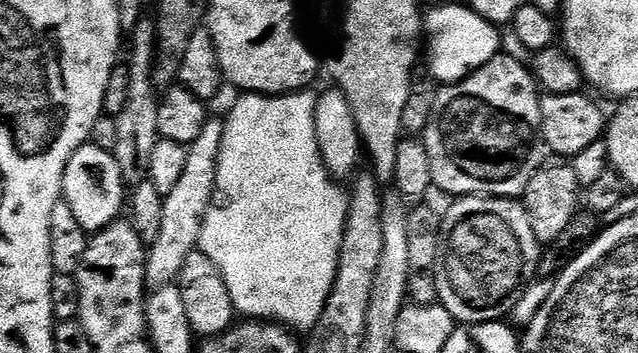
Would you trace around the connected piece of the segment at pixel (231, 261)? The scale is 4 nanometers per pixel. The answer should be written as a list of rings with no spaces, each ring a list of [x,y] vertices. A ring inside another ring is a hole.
[[[303,90],[280,96],[263,96],[261,94],[242,94],[235,102],[230,116],[225,117],[224,142],[220,142],[220,158],[216,170],[216,186],[212,194],[212,202],[206,211],[200,251],[208,254],[212,262],[220,270],[224,282],[228,286],[228,294],[234,303],[235,313],[253,318],[258,322],[277,322],[298,334],[309,333],[316,326],[324,306],[328,302],[328,294],[334,285],[334,279],[338,273],[338,255],[344,238],[344,226],[346,225],[346,211],[350,205],[347,193],[337,188],[335,177],[324,166],[320,146],[316,142],[316,122],[314,111],[316,110],[317,95],[313,91]]]

